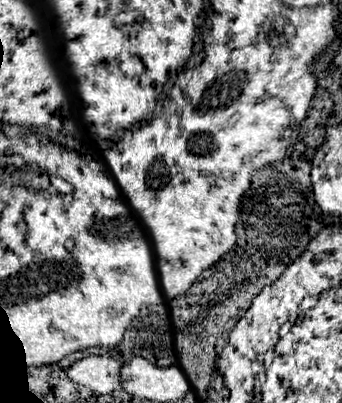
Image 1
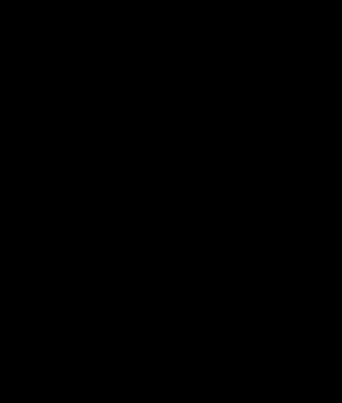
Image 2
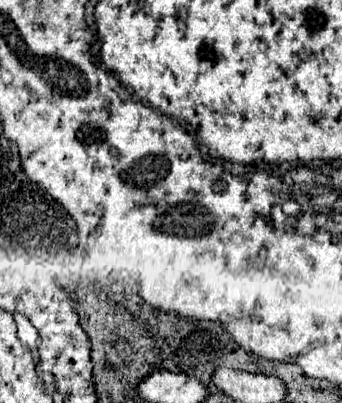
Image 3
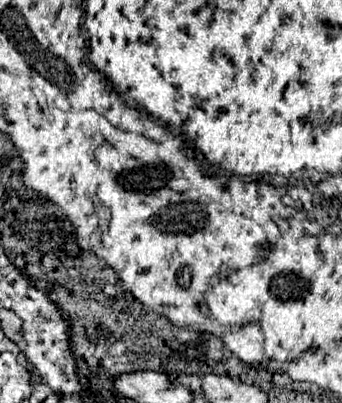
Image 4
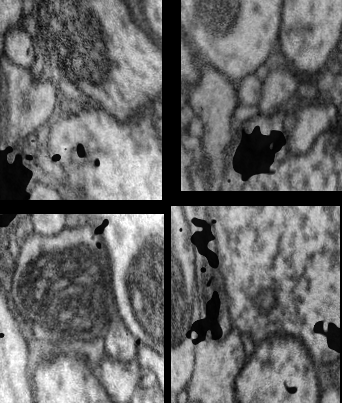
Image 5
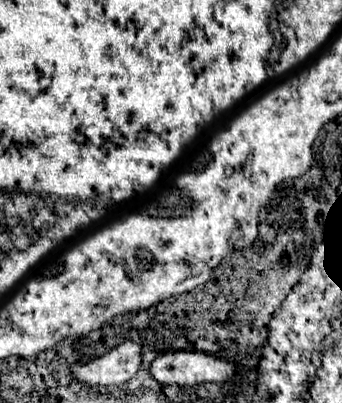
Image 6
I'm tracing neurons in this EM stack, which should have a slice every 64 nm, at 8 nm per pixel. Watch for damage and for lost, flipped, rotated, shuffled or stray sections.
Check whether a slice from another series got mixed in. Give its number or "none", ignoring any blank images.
5

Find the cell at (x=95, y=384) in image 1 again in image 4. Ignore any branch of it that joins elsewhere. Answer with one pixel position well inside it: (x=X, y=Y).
(x=223, y=394)

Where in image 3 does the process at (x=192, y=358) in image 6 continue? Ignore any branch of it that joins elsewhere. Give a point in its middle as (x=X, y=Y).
(x=167, y=389)

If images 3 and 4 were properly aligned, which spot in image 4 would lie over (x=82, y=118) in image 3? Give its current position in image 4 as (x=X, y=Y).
(x=85, y=120)

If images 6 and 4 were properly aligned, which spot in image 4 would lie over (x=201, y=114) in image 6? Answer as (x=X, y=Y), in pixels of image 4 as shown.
(x=147, y=91)

